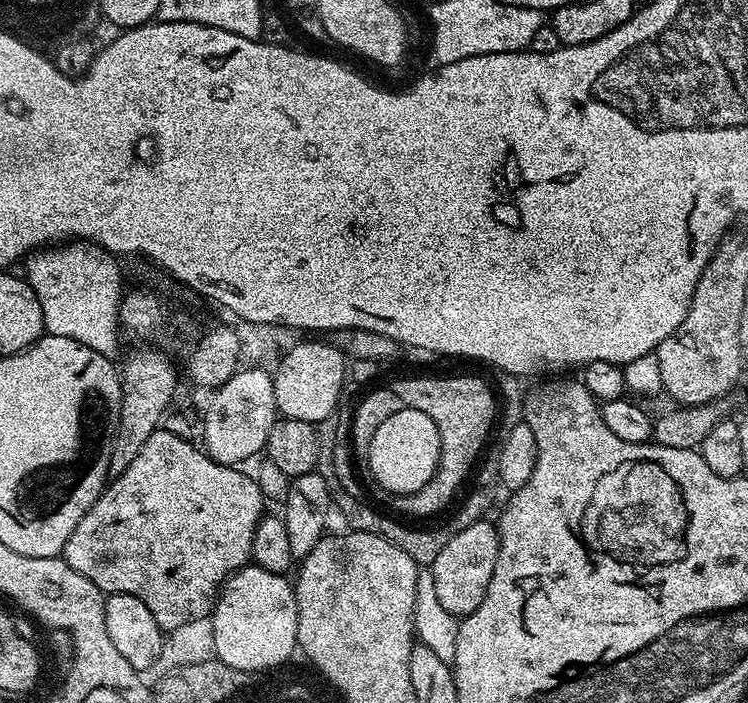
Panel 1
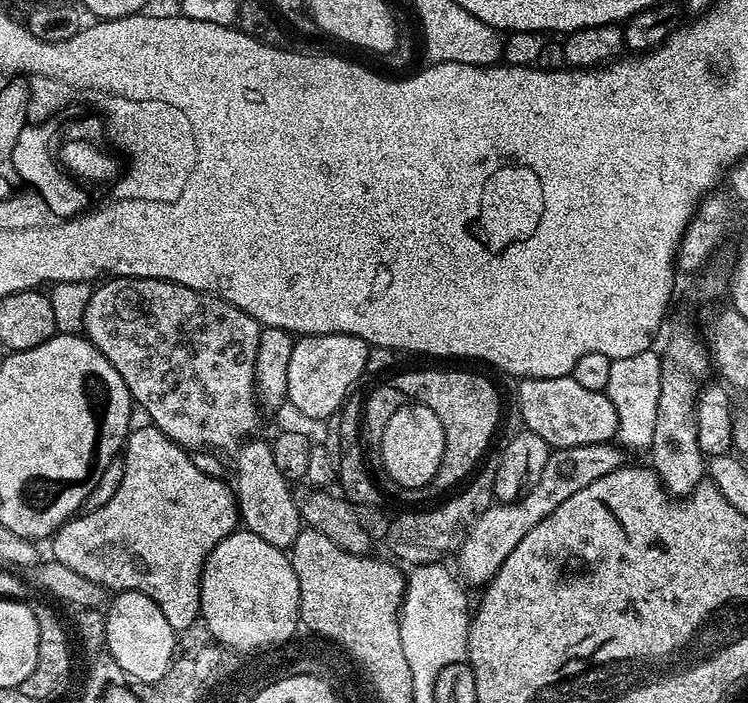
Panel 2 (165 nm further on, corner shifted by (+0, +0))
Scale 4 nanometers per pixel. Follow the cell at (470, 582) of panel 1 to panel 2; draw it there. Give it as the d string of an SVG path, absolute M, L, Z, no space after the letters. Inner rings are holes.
M612 442L551 449L546 458L546 470L542 470L542 478L523 498L514 504L493 502L476 519L474 526L470 526L458 553L461 572L459 575L469 585L471 585L470 583L480 584L479 586L487 585L488 581L498 574L502 562L506 562L506 558L510 558L510 550L514 550L514 546L518 546L518 542L522 542L522 538L526 538L528 531L534 526L538 526L538 522L542 522L542 518L546 518L554 510L558 510L558 506L562 506L562 502L566 502L566 498L570 498L570 494L578 494L578 490L590 486L590 482L625 467L626 460L624 460L623 454L625 455Z

